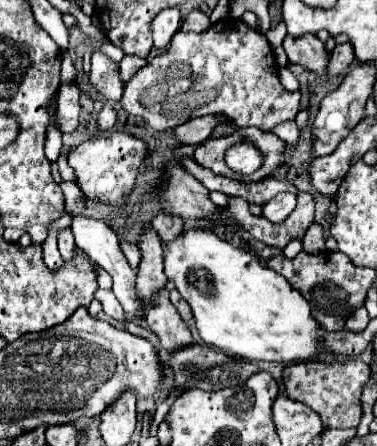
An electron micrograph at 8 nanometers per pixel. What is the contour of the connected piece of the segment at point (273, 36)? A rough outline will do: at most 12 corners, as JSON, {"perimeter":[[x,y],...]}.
{"perimeter":[[282,19],[275,29],[270,29],[266,38],[272,47],[281,46],[287,34]]}

